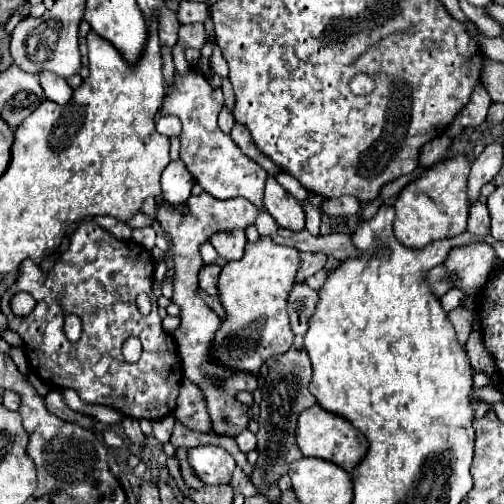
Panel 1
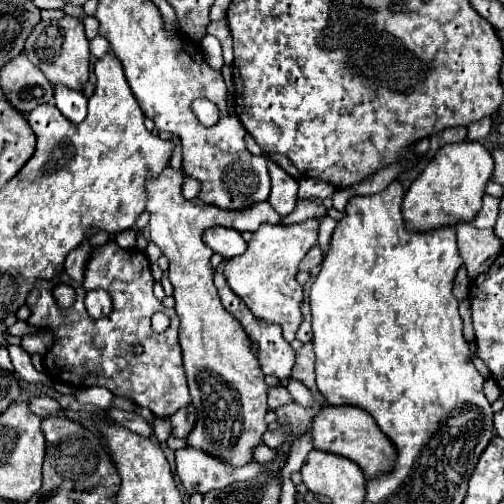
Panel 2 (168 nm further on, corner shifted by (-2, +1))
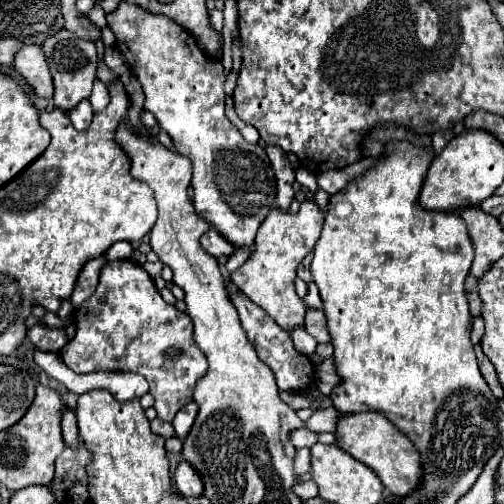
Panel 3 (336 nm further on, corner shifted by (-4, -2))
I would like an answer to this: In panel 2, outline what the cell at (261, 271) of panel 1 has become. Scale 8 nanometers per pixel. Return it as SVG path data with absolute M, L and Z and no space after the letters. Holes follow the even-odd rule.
M306 219L296 225L270 225L264 223L248 241L248 249L240 257L232 257L224 265L224 275L230 289L248 305L252 315L264 323L276 323L282 327L284 339L292 343L300 325L302 285L296 281L298 265L310 247L316 245L318 223Z

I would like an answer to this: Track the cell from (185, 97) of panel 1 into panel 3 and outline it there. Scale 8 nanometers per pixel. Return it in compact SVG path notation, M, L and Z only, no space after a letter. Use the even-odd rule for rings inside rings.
M120 4L114 14L108 14L108 26L116 34L116 44L126 62L132 66L138 76L146 100L144 108L150 110L160 128L168 132L174 148L188 156L192 162L192 190L194 190L194 208L208 220L232 246L244 248L252 246L256 232L268 212L276 206L276 178L270 166L270 160L260 144L248 144L238 128L224 114L224 68L218 60L206 58L198 48L198 42L192 34L184 32L176 22L164 14L146 12L134 4Z

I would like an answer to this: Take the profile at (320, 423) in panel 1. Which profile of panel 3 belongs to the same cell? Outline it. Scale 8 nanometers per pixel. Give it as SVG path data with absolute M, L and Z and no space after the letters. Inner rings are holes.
M380 412L342 416L342 420L338 422L336 436L342 450L352 454L368 468L372 468L380 476L388 492L404 498L410 496L420 486L422 468L420 468L420 454L416 452L416 446L412 444L412 440L408 440L408 436L404 436L398 428L394 428L394 424L388 418L384 418Z

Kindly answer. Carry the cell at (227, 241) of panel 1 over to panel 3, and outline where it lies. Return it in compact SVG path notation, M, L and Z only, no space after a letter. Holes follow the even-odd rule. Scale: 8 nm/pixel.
M210 228L202 238L200 238L200 244L202 244L202 248L208 252L208 254L212 254L212 256L222 256L222 254L226 254L226 256L230 256L230 254L234 254L234 246L228 242L228 240L224 240L222 236L220 236L220 232L216 232L214 228Z

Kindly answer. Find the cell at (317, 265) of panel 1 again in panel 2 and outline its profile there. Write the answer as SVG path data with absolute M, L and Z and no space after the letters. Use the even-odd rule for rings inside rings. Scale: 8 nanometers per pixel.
M314 245L314 247L306 253L306 257L302 259L302 263L300 263L300 271L312 271L312 269L318 267L320 263L322 263L322 251L320 251L318 245Z

